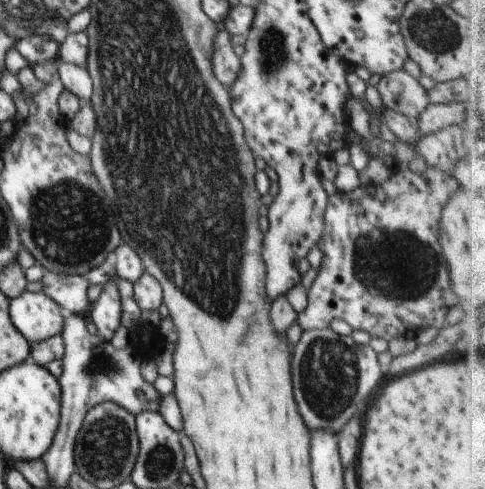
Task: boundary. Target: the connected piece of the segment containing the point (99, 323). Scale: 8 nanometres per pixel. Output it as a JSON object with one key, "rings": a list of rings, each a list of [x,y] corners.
{"rings":[[[115,277],[103,286],[100,297],[90,306],[91,319],[97,327],[97,335],[108,342],[116,329],[122,325],[122,305],[114,279]]]}

